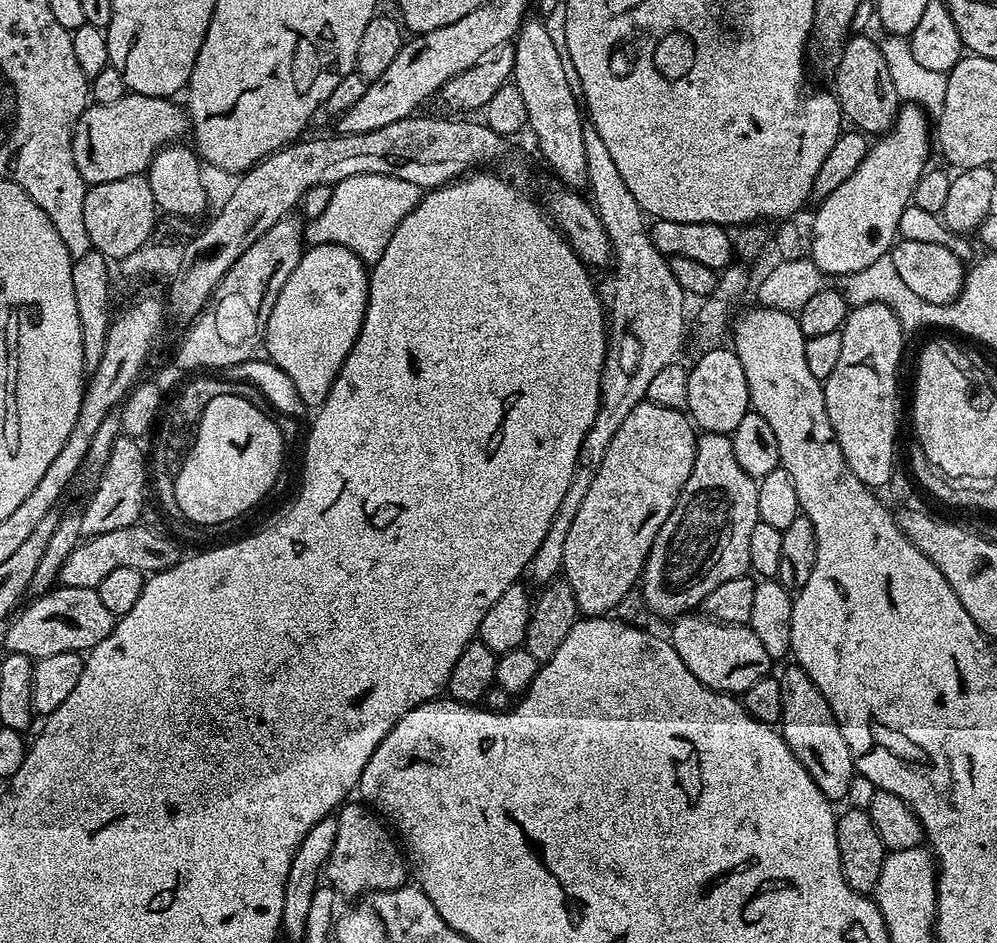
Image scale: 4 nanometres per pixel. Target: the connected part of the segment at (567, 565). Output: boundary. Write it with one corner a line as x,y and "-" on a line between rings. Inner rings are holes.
647,398
634,406
618,426
602,464
594,474
590,490
586,490
586,498
582,506
578,506
574,522
570,522
570,532
566,534
562,576
568,581
570,590
574,590
576,607
585,617
611,613
611,608
622,603
624,595
637,587
654,538
662,522
666,522
674,510
686,478
690,478
697,439
697,429
681,409
658,406

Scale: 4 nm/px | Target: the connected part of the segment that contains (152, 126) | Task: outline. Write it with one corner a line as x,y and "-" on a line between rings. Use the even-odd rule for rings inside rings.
128,92
113,104
89,103
82,118
78,118
72,139
74,166
78,166
78,174
82,174
84,183
91,186
102,182
118,182
118,178
144,176
156,153
161,148
179,141
180,135
189,131
188,113
181,105
179,108
176,102
166,96
143,96
137,92

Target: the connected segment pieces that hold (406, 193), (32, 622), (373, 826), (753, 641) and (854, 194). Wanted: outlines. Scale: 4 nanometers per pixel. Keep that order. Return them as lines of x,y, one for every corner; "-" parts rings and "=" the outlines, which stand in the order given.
362,174
346,178
346,182
334,185
330,202
318,218
307,221
306,240
313,244
345,244
365,265
375,264
386,250
386,242
394,230
414,210
420,201
422,189
414,182
402,182
402,178
390,178
382,174
=
56,586
49,592
37,595
35,599
28,609
25,607
7,621
8,629
4,632
5,653
26,654
34,662
50,658
50,654
84,654
105,640
117,622
117,617
106,610
106,606
102,606
102,598
98,598
95,588
=
345,803
336,816
338,836
334,838
334,850
330,850
326,869
327,883
337,890
345,888
348,892
356,892
355,894
405,887
407,880
404,879
409,879
410,868
401,845
377,813
363,803
352,803
=
685,614
671,621
670,642
678,650
678,658
706,686
716,692
743,694
759,679
769,675
770,657
766,646
758,642
758,634
743,624
721,622
703,614
=
907,103
900,109
899,114
896,116
896,120
893,124
891,131
883,133
868,149
867,156
862,160
861,166
855,170
854,174
850,178
842,182
841,186
838,186
837,190
834,190
833,194
828,195
822,200
817,207
816,214
812,216
812,246
810,249
810,259
815,266
823,272
826,276
838,276
838,278
845,277
847,275
856,274
858,271
862,271
864,268
874,264
878,258
887,255
897,238
899,237
899,228
903,212
911,203
913,188
917,185
918,178
927,169
928,152
932,150
932,134
930,131
930,120
924,109
916,106
913,103

